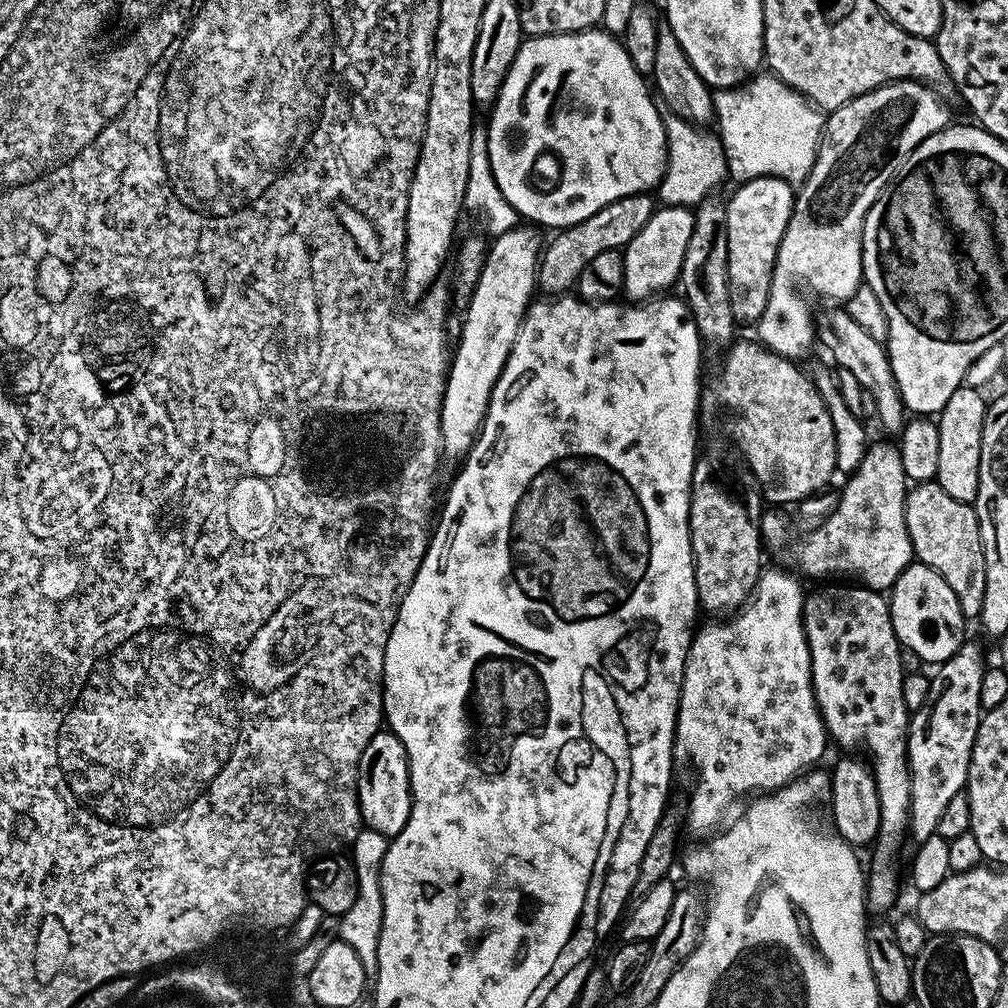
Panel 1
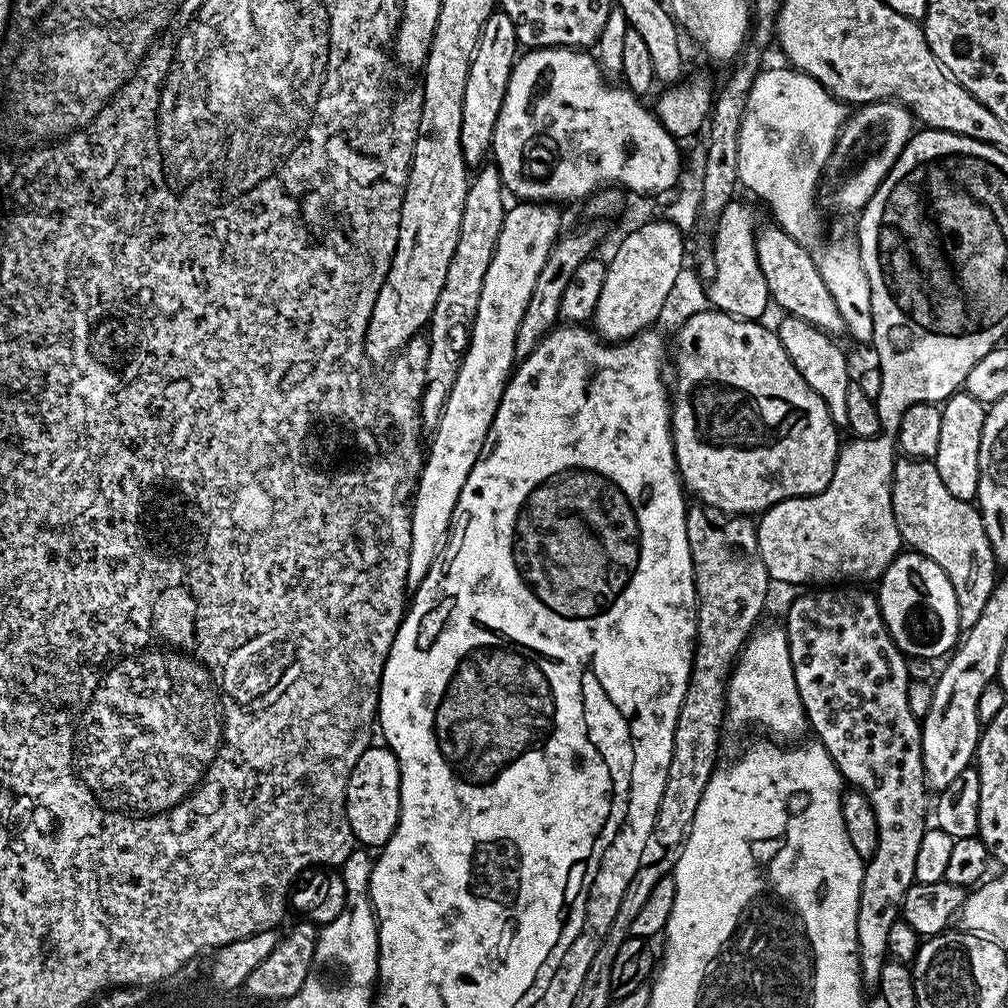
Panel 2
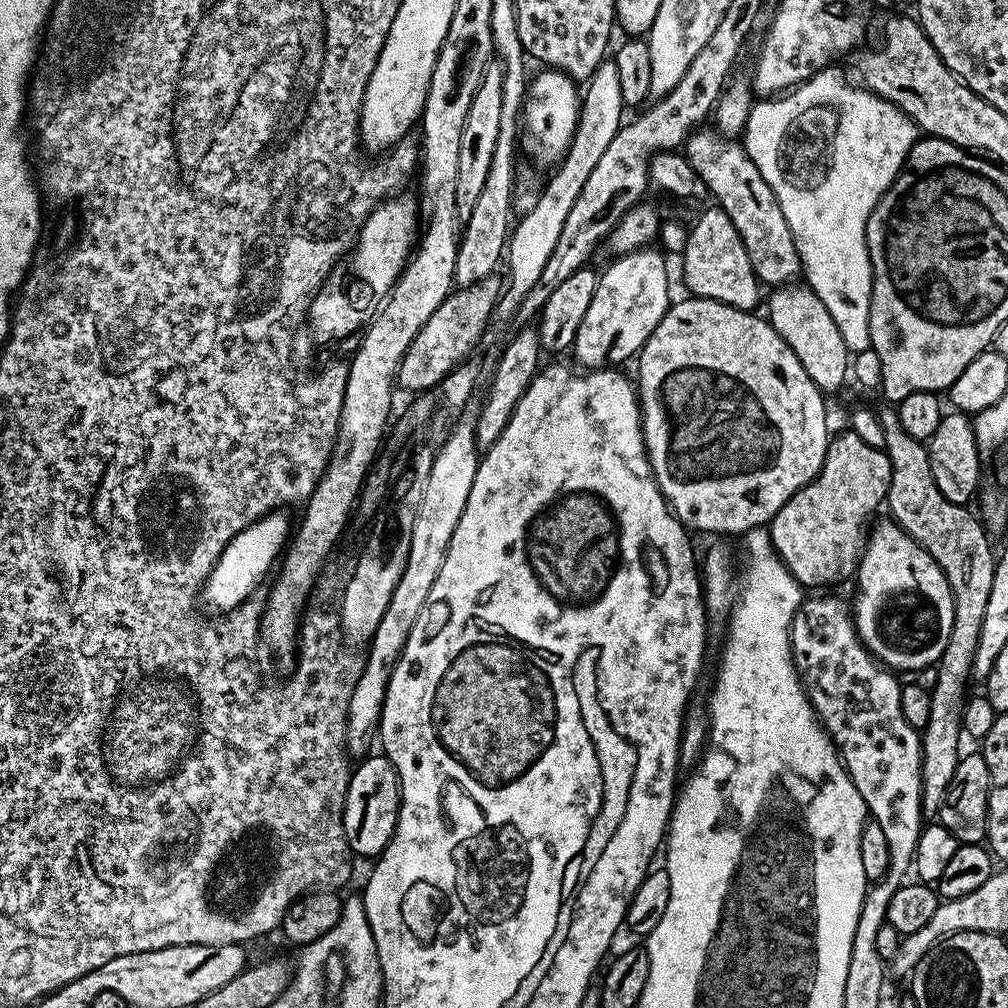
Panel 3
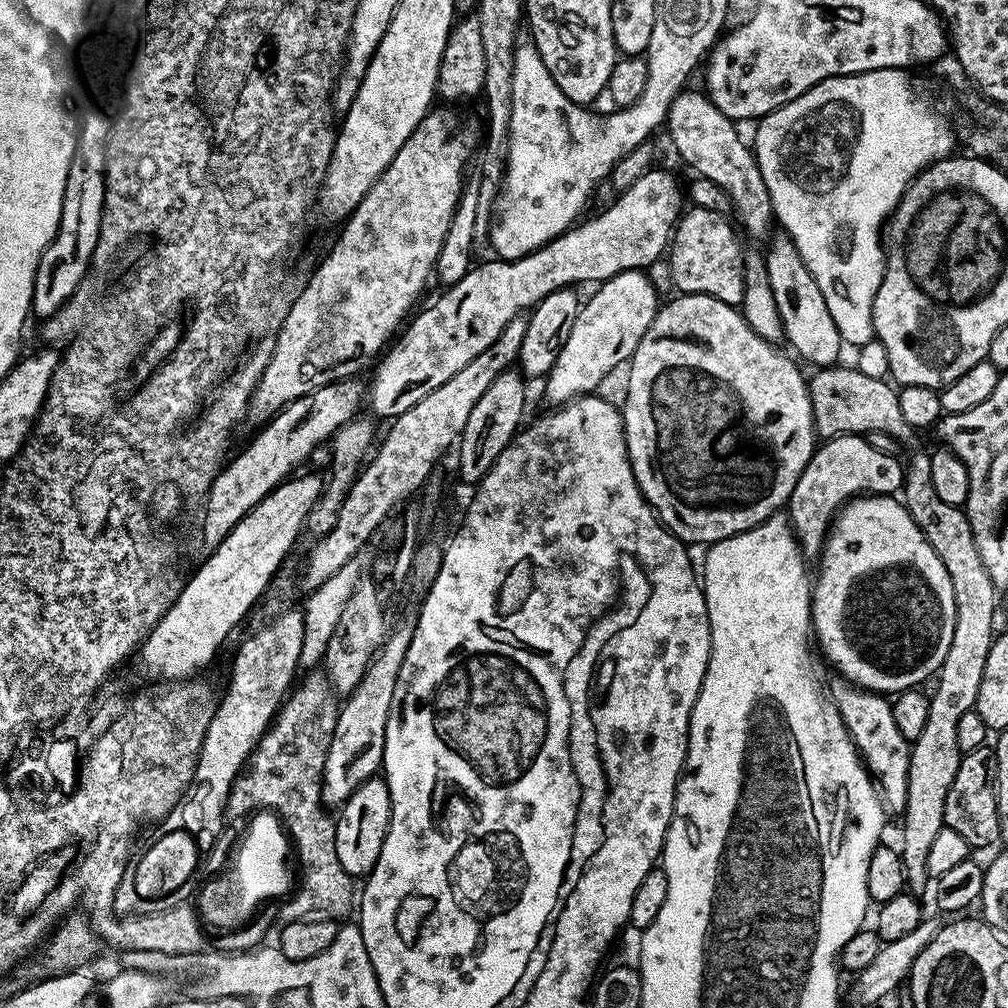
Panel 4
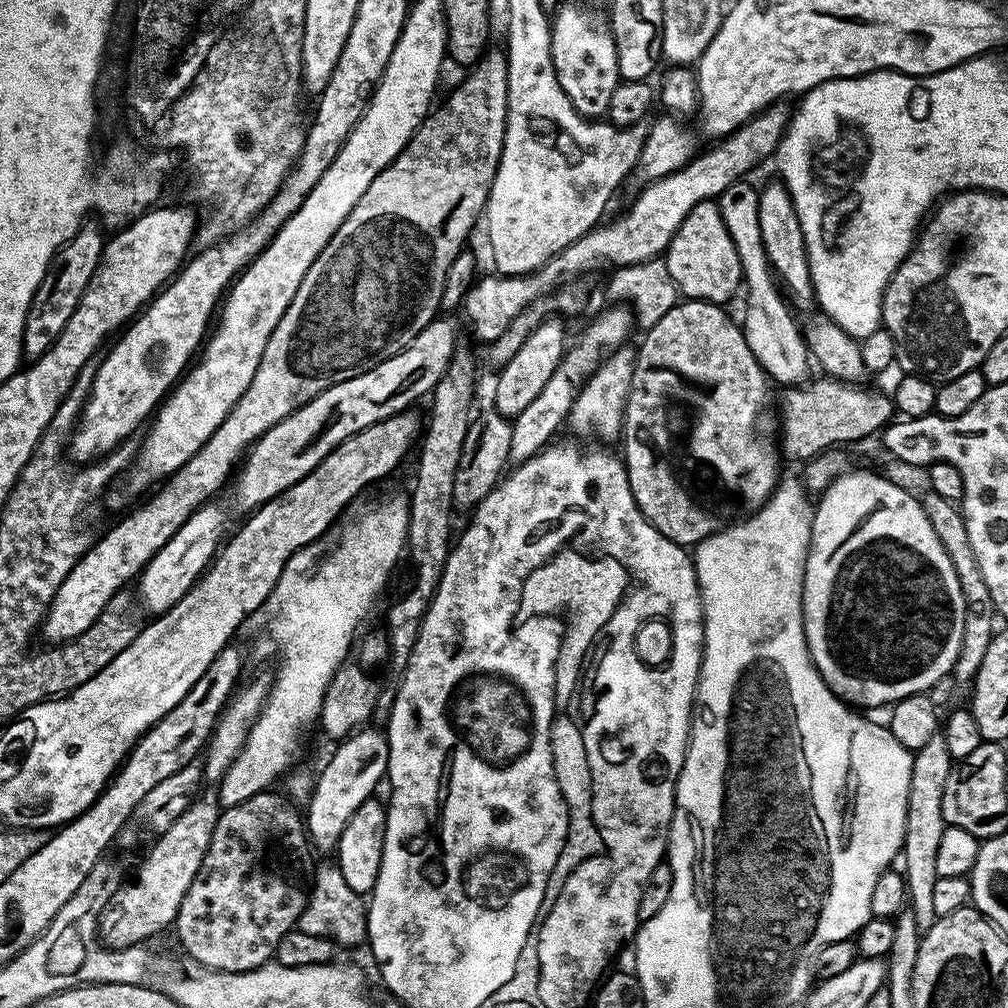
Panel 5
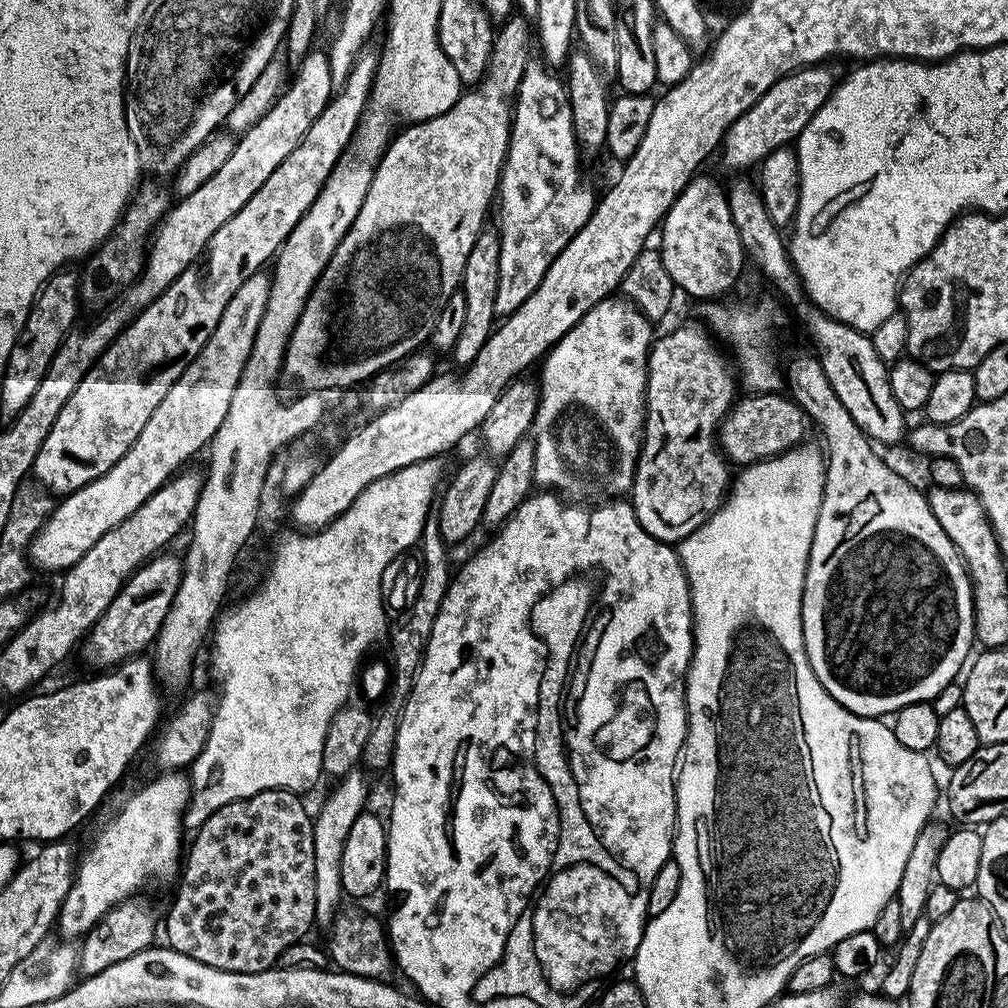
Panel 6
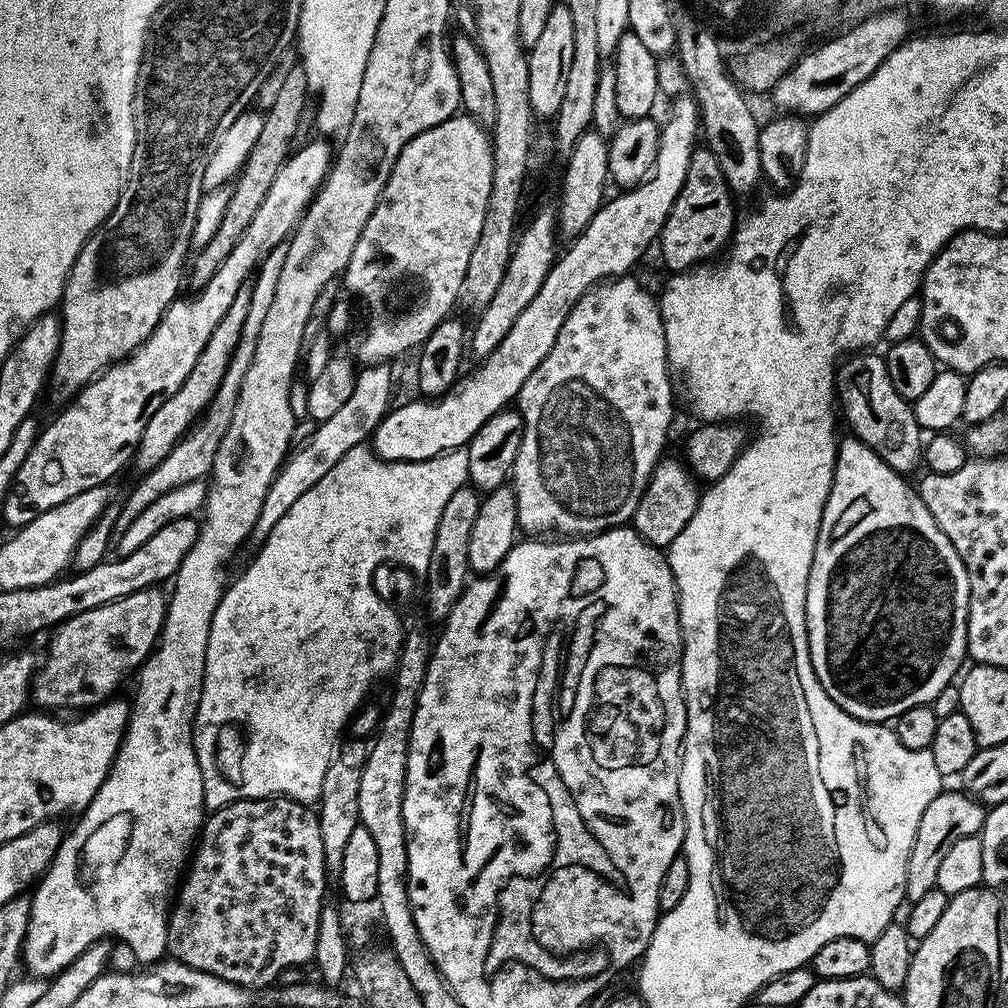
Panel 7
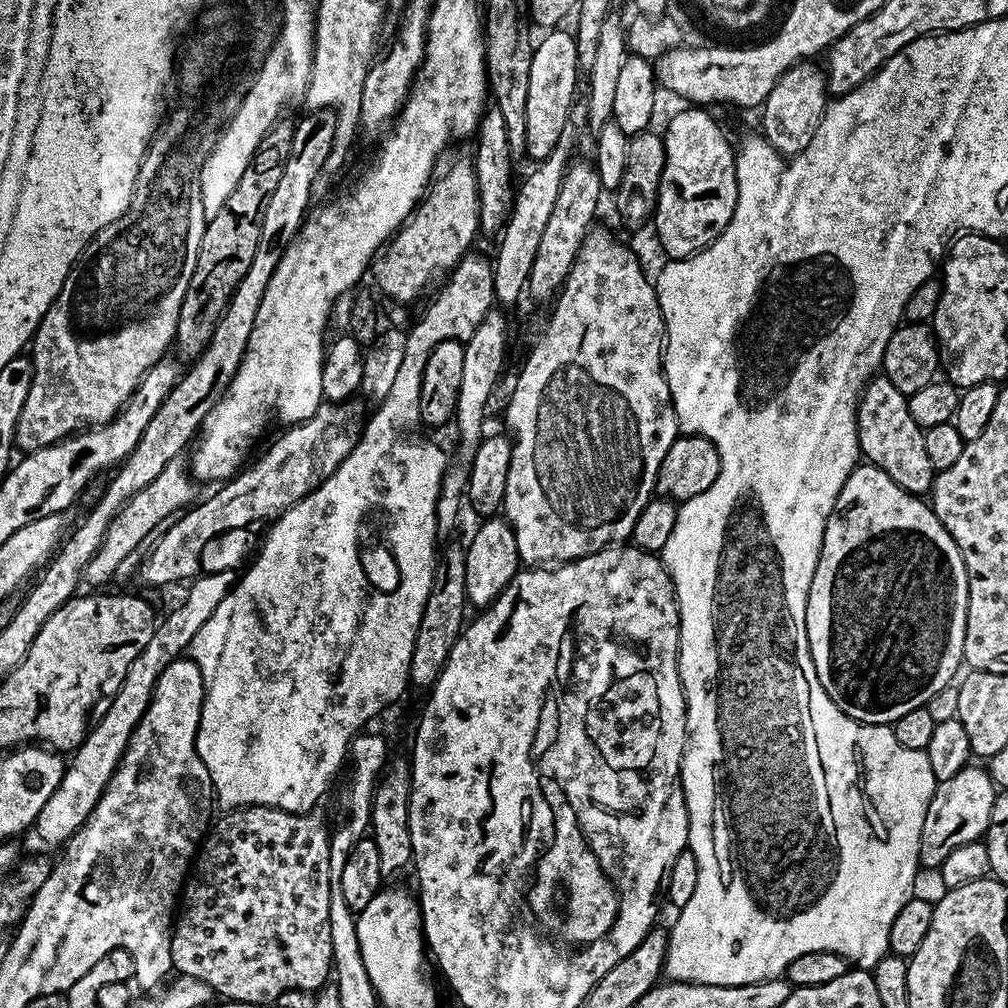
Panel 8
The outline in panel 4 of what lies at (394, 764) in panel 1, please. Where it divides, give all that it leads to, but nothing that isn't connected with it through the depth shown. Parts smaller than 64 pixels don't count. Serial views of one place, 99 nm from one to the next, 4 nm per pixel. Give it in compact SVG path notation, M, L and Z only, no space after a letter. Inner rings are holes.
M373 778L362 782L362 786L358 786L354 794L350 794L350 798L339 809L339 812L340 816L335 817L338 862L342 862L342 870L346 870L349 876L367 877L378 862L378 854L382 854L382 842L386 842L386 834L392 817L392 803L387 780Z

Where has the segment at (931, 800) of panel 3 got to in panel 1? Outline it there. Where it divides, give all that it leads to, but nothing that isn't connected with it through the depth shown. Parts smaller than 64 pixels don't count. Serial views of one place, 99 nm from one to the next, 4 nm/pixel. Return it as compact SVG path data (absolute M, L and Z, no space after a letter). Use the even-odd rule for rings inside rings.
M920 482L907 489L905 522L913 544L915 559L930 566L954 590L960 612L966 618L979 617L982 594L986 591L986 558L982 558L982 538L978 530L976 509L972 504L950 498L935 482Z

